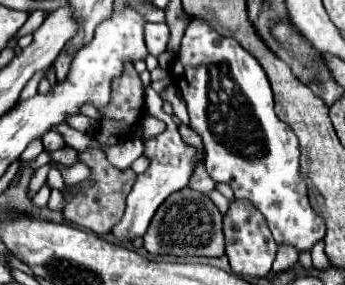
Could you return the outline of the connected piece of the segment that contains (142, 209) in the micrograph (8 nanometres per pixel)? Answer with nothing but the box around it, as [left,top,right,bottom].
[113,121,205,239]

